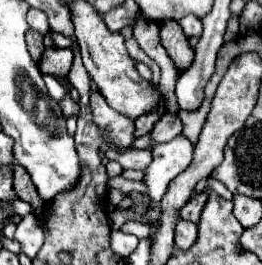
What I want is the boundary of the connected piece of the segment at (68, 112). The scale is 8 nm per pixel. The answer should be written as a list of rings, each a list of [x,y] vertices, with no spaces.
[[[68,83],[68,85],[66,85],[66,95],[64,95],[64,99],[62,99],[62,101],[58,101],[58,105],[60,105],[60,111],[62,111],[64,119],[68,119],[68,117],[72,117],[72,115],[78,115],[78,113],[80,113],[78,103],[74,103],[74,101],[72,101],[72,97],[70,97],[70,89],[72,89],[72,85]]]

